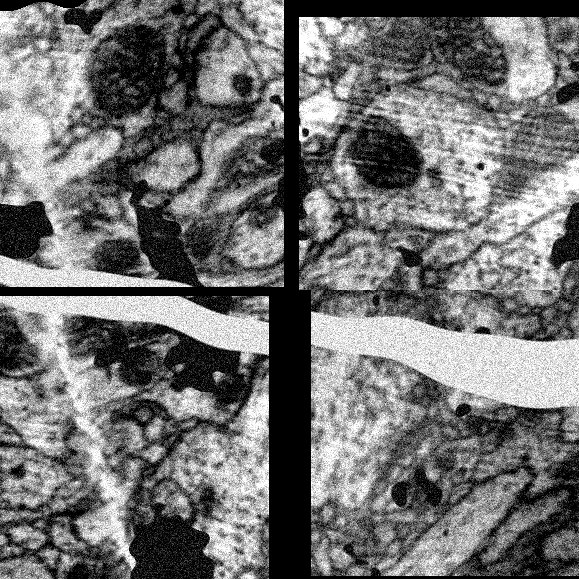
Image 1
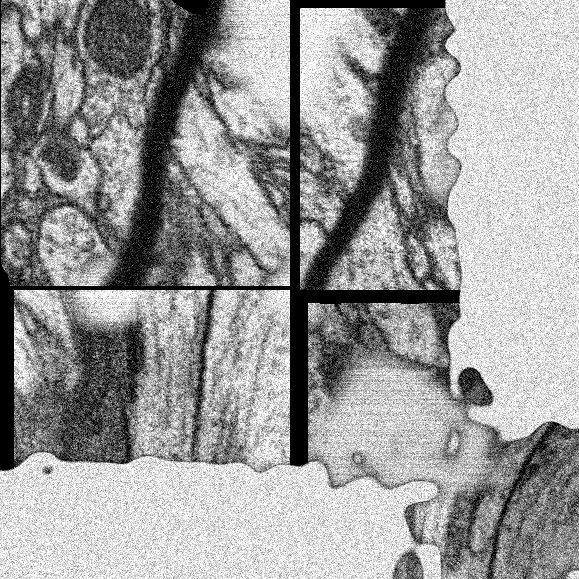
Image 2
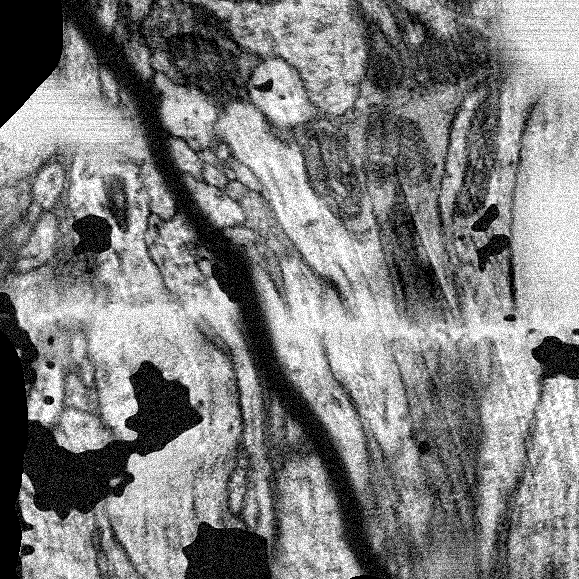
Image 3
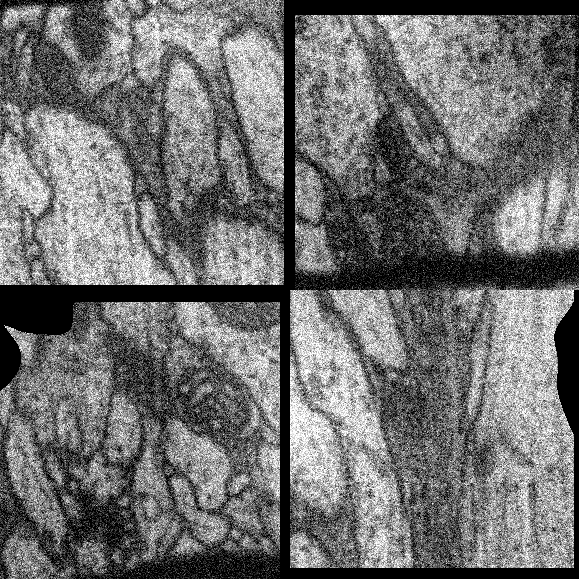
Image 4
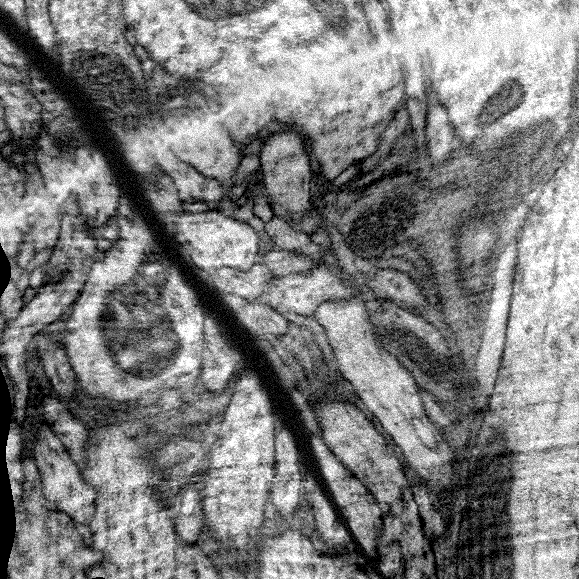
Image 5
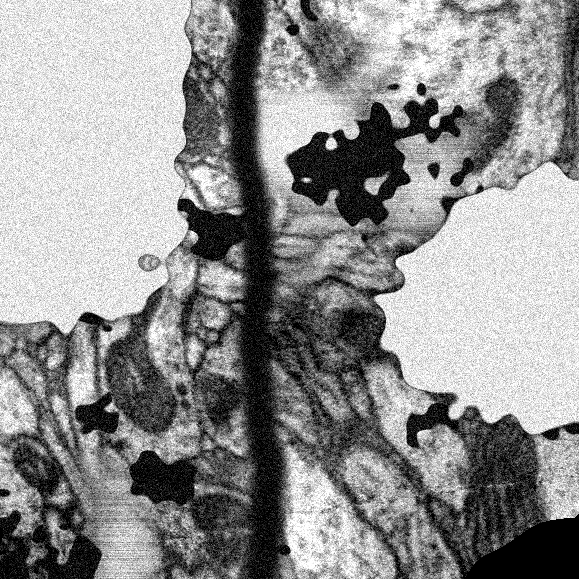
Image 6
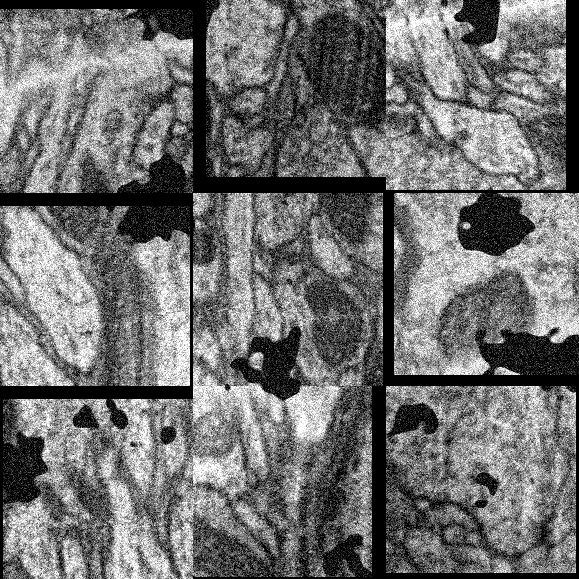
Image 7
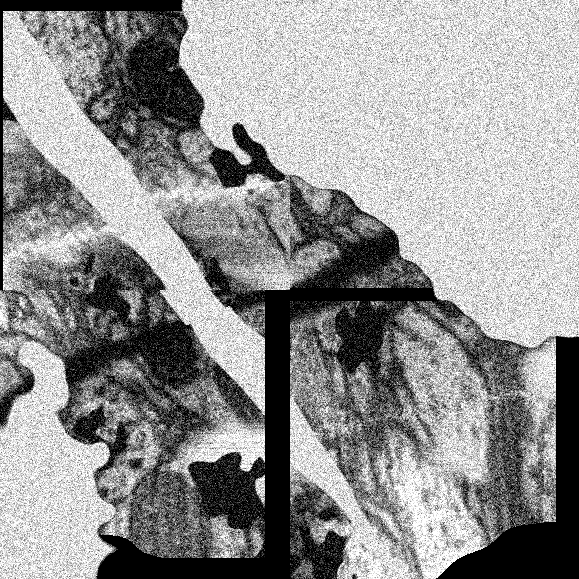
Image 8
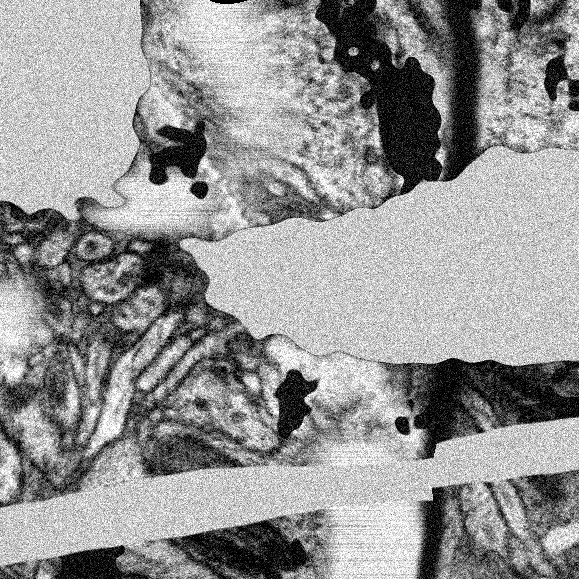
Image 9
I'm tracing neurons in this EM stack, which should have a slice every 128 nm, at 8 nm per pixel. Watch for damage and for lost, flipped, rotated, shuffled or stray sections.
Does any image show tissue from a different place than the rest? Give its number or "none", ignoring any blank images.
1

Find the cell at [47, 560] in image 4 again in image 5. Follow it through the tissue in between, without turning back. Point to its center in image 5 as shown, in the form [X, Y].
[75, 252]

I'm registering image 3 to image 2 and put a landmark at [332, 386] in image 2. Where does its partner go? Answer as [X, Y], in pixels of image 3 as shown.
[344, 37]

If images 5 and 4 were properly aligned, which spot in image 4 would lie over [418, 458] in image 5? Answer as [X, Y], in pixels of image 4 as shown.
[411, 430]

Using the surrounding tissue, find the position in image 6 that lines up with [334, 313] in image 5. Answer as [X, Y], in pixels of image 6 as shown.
[335, 303]

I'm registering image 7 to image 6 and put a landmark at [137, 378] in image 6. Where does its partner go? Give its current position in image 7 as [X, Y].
[99, 168]

